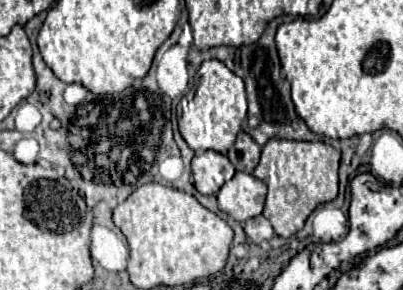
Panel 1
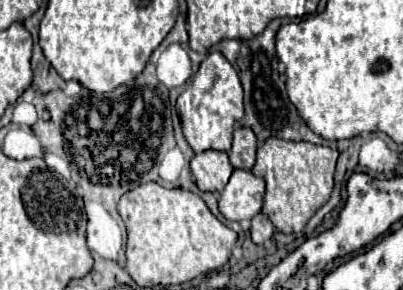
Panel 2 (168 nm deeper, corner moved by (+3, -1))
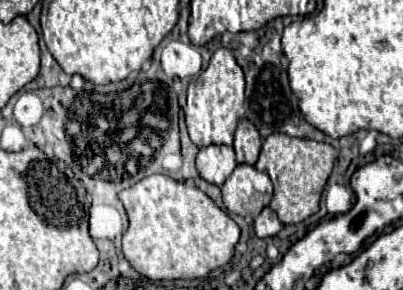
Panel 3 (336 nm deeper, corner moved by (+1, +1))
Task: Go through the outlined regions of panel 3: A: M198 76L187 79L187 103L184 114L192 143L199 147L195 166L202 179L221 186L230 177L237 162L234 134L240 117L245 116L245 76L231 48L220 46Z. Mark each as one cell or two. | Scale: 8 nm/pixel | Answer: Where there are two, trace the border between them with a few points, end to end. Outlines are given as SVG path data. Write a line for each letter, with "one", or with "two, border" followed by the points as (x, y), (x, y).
A: two, border (232, 146), (227, 144), (208, 144), (199, 148)

